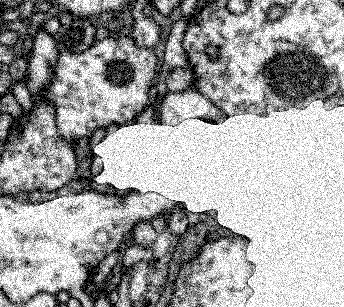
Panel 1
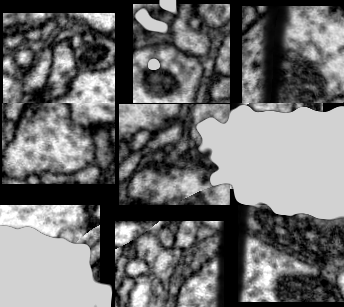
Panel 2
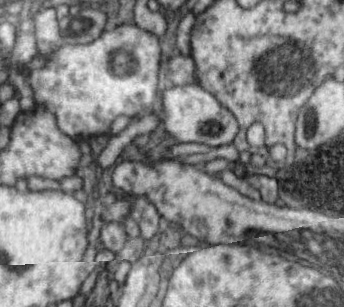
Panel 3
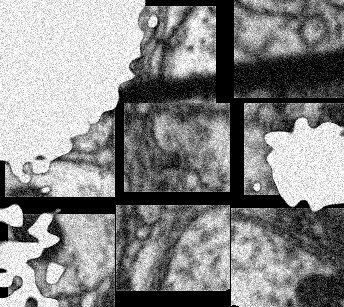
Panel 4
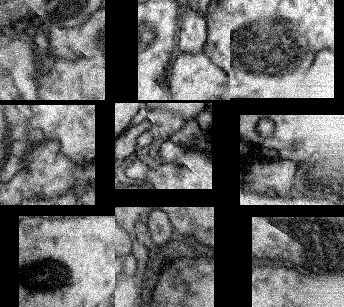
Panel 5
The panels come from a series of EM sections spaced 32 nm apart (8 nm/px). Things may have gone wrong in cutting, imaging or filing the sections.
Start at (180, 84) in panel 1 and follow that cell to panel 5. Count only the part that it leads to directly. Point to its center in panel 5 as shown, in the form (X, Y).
(194, 27)

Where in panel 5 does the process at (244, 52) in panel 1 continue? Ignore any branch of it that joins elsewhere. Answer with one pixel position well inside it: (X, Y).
(249, 42)

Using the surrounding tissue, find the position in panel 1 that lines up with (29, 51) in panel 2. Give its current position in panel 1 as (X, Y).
(9, 33)

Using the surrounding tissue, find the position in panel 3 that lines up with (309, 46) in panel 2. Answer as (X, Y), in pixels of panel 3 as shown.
(318, 37)

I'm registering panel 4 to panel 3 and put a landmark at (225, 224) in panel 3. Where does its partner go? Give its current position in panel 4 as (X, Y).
(269, 186)

